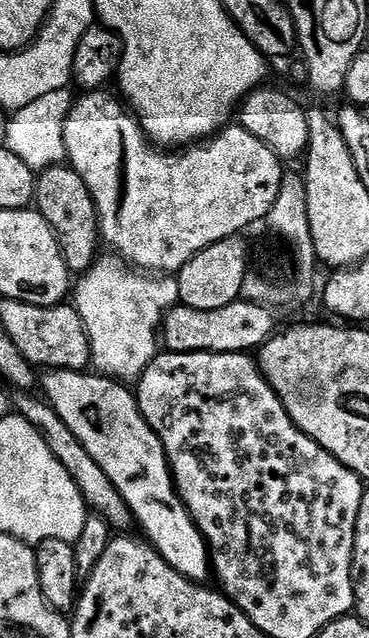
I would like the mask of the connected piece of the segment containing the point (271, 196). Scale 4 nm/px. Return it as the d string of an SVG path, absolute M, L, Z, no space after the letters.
M108 95L106 99L89 99L87 97L87 103L83 103L83 107L79 107L79 111L75 111L75 115L79 115L79 119L75 119L75 123L71 123L71 127L67 127L67 138L63 141L64 143L71 143L71 147L75 147L75 151L79 151L79 155L75 155L75 163L79 163L79 169L76 173L83 171L83 175L87 175L85 185L91 194L92 202L95 203L95 208L100 210L100 214L103 216L103 219L97 224L98 236L102 239L102 242L104 239L112 247L108 248L123 263L138 269L140 272L177 273L194 255L209 249L209 245L213 245L222 239L238 236L240 233L243 233L239 231L253 226L257 221L258 223L263 221L269 213L269 209L273 208L273 203L277 201L278 191L282 187L285 174L284 164L268 147L261 141L257 141L257 137L253 137L244 127L228 125L222 128L214 137L208 138L206 142L200 141L194 145L188 145L174 151L171 149L160 149L148 142L143 134L142 127L128 114L124 106L121 103L119 105L116 102L116 98L113 98L111 95Z

